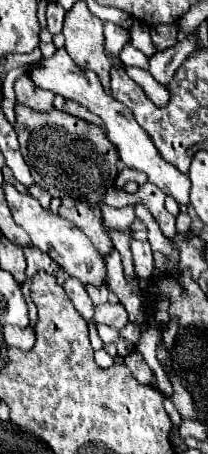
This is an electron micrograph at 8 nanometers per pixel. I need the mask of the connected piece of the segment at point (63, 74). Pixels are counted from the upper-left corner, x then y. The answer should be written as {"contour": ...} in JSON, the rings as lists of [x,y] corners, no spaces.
{"contour":[[[59,48],[55,52],[55,56],[51,56],[47,60],[41,60],[41,64],[33,66],[27,74],[29,74],[29,78],[39,88],[45,88],[45,90],[51,90],[55,94],[61,94],[67,100],[77,100],[79,104],[83,104],[85,108],[89,108],[91,112],[95,112],[97,116],[101,116],[109,140],[119,150],[121,162],[127,168],[135,168],[135,170],[145,172],[151,184],[159,186],[167,196],[173,196],[179,204],[185,204],[185,206],[189,204],[189,188],[191,188],[189,176],[183,174],[183,172],[179,172],[173,164],[169,164],[169,162],[165,162],[161,158],[161,154],[157,152],[157,148],[151,144],[151,136],[143,128],[139,128],[137,120],[133,118],[133,112],[125,104],[121,104],[119,100],[115,100],[113,96],[109,96],[105,92],[105,88],[101,86],[101,82],[99,82],[99,78],[97,78],[95,72],[83,72],[81,68],[77,68],[73,64],[73,60],[65,52],[65,48]]]}

